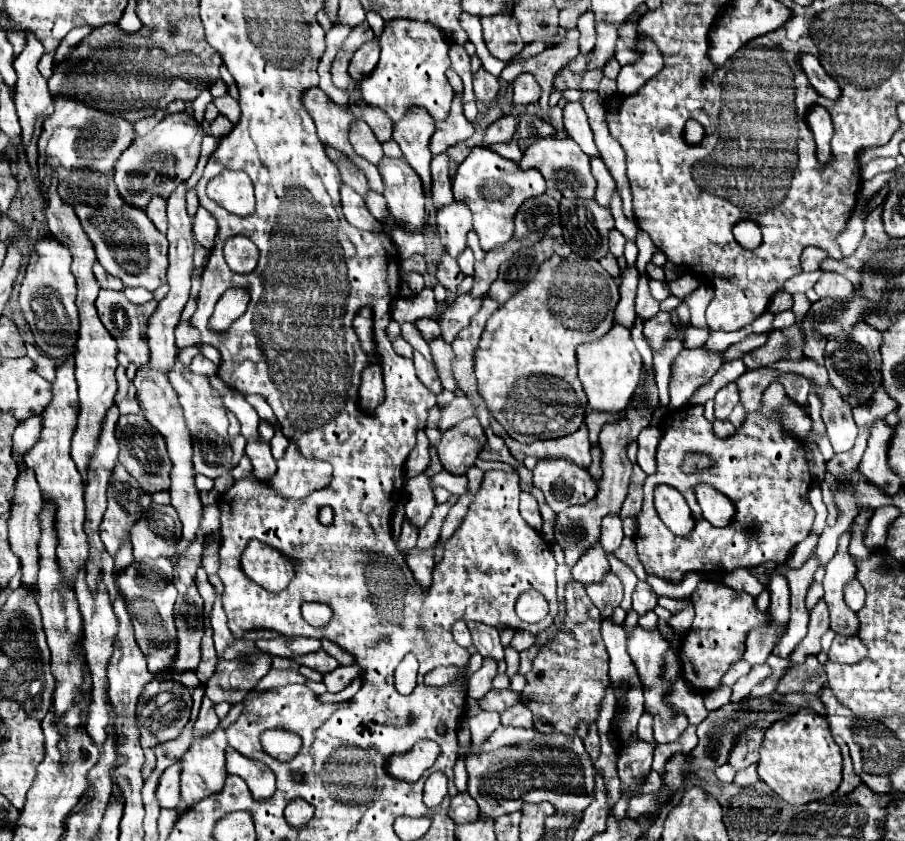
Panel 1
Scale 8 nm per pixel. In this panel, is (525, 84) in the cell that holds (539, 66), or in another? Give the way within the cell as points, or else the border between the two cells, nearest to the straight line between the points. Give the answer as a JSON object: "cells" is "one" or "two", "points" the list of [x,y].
{"cells":"two","points":[[514,82],[521,74],[531,74],[531,76],[535,78],[537,84],[539,84],[541,88],[541,97],[539,100]]}

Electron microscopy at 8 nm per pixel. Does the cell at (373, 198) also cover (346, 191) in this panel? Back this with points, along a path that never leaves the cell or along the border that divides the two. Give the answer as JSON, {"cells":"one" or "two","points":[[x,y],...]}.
{"cells":"two","points":[[364,197],[365,204],[367,205],[367,210],[369,210],[369,212],[371,212],[371,214],[375,218],[377,218],[377,220],[383,220]]}

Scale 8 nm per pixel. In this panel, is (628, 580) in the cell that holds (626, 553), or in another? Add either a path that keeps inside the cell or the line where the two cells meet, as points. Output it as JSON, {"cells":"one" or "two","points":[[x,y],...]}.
{"cells":"two","points":[[615,553],[615,556],[623,564],[626,564],[635,572],[638,581]]}

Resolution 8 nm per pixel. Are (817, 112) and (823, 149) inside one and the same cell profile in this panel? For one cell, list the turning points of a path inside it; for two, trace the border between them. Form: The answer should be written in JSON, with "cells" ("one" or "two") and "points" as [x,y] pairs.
{"cells":"one","points":[[821,131]]}

